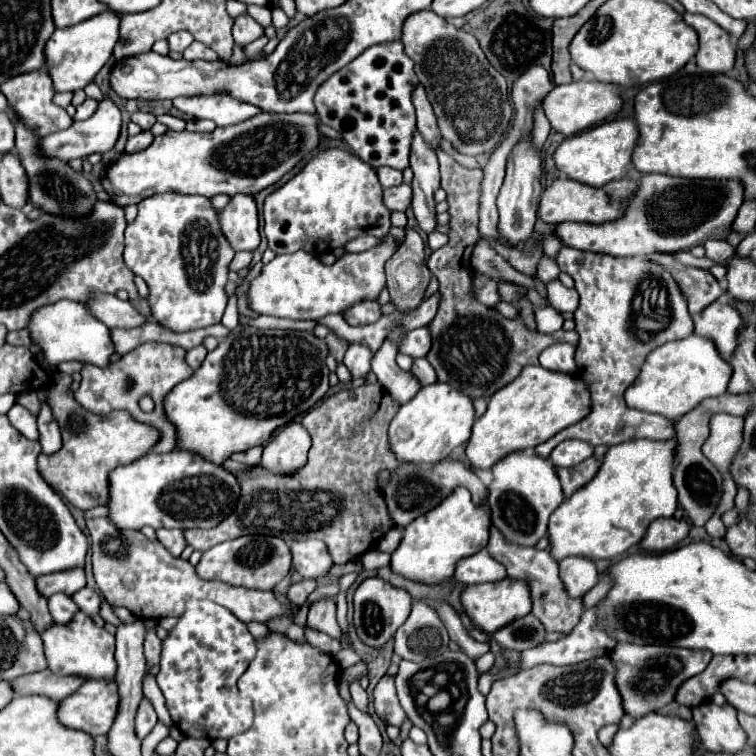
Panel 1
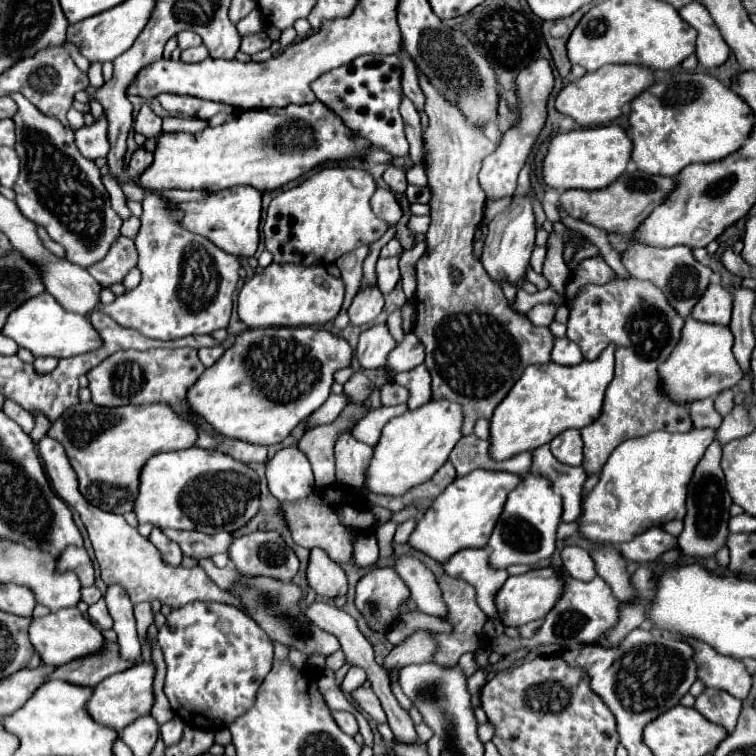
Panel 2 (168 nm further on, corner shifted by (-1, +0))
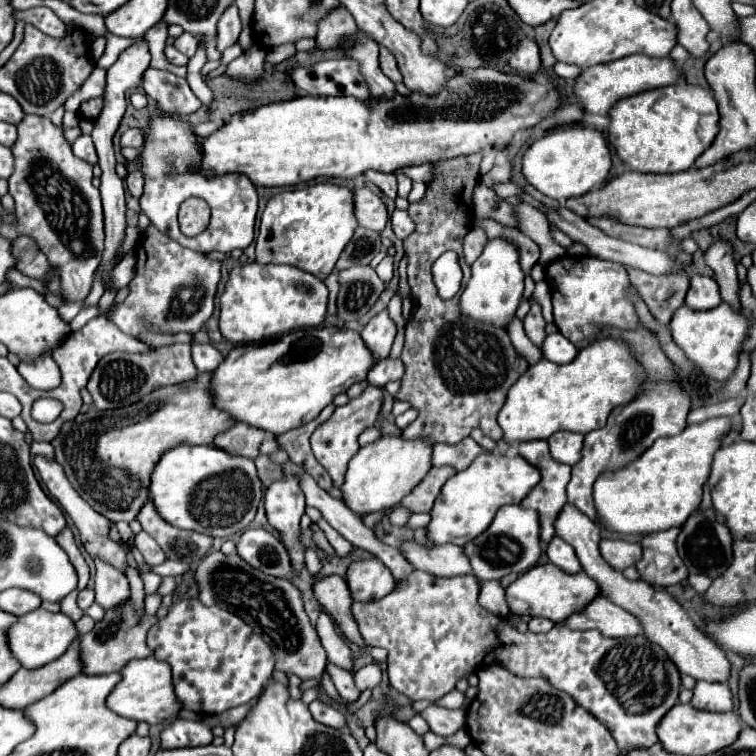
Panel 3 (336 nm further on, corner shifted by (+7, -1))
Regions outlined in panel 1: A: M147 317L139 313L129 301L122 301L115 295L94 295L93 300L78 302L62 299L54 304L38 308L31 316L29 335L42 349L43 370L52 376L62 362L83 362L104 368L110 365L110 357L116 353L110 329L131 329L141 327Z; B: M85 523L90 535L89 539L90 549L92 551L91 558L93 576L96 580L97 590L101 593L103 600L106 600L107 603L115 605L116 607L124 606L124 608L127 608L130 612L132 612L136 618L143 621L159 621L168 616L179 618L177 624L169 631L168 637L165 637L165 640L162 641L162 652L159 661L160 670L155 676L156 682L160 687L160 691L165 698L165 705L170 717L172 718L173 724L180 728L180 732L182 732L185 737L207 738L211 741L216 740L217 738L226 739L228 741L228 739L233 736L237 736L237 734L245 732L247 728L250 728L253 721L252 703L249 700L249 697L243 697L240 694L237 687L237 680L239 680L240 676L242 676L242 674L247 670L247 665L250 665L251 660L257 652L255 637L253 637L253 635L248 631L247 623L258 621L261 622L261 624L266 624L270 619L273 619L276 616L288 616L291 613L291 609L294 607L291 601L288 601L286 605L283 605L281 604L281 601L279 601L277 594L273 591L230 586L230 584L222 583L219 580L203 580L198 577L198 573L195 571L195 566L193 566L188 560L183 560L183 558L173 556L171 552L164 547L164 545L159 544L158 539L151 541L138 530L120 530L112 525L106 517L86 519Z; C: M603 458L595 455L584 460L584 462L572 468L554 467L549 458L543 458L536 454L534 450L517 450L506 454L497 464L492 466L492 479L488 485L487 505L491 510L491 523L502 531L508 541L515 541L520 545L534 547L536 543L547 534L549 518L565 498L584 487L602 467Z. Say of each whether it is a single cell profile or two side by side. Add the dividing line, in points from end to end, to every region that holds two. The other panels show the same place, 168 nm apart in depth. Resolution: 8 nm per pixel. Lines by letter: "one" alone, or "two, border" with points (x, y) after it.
A: two, border (86, 303), (89, 309), (109, 329)
B: two, border (178, 617), (191, 599), (202, 598), (210, 599), (223, 605), (246, 623)
C: two, border (556, 467), (555, 471), (565, 497)

